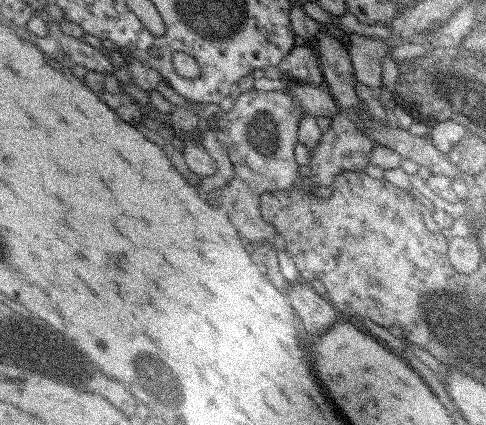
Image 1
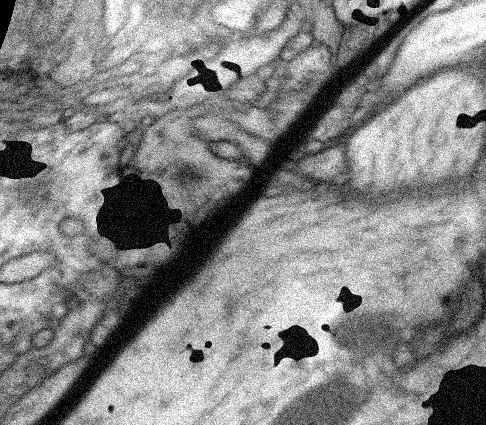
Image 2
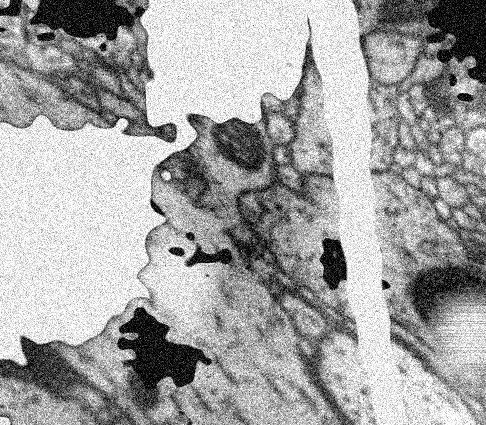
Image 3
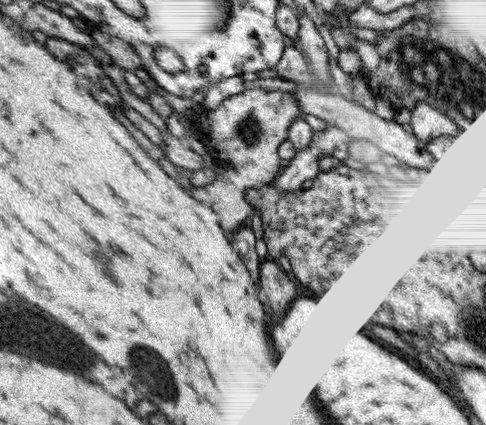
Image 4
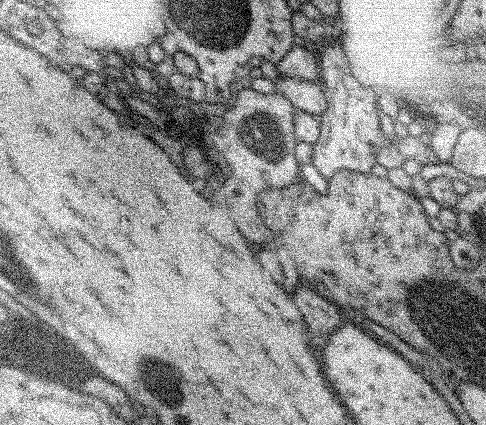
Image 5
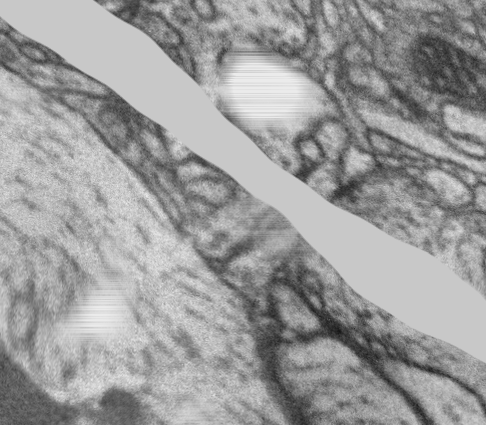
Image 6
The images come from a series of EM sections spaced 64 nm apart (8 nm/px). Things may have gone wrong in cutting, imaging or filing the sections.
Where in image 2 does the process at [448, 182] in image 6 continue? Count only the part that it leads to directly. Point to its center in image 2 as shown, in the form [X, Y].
[314, 61]

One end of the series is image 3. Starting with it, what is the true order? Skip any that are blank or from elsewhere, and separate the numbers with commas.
3, 5, 1, 4, 2, 6

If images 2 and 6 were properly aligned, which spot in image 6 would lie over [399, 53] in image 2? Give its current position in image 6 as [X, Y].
[431, 374]

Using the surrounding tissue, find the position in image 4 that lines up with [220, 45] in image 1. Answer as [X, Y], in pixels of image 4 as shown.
[211, 46]

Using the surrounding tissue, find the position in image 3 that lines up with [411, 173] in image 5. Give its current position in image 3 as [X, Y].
[419, 171]

